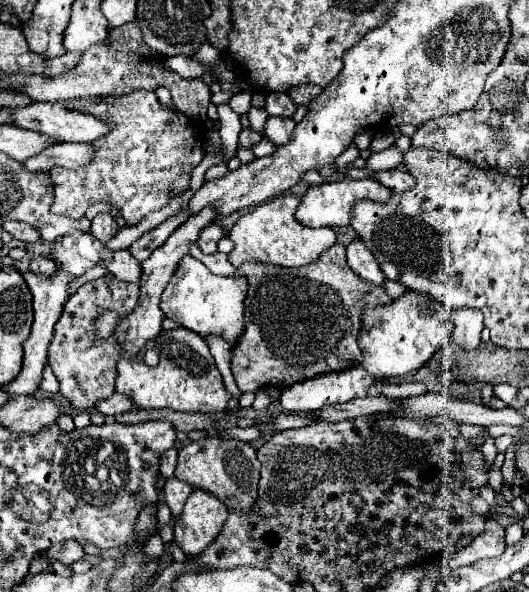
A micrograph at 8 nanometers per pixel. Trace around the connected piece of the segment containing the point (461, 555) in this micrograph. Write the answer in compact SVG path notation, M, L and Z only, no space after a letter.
M487 516L483 532L473 540L471 546L455 552L449 562L451 562L453 568L467 566L467 564L473 564L481 558L499 556L505 550L505 546L507 546L505 544L505 528L501 524L497 524L493 518Z

